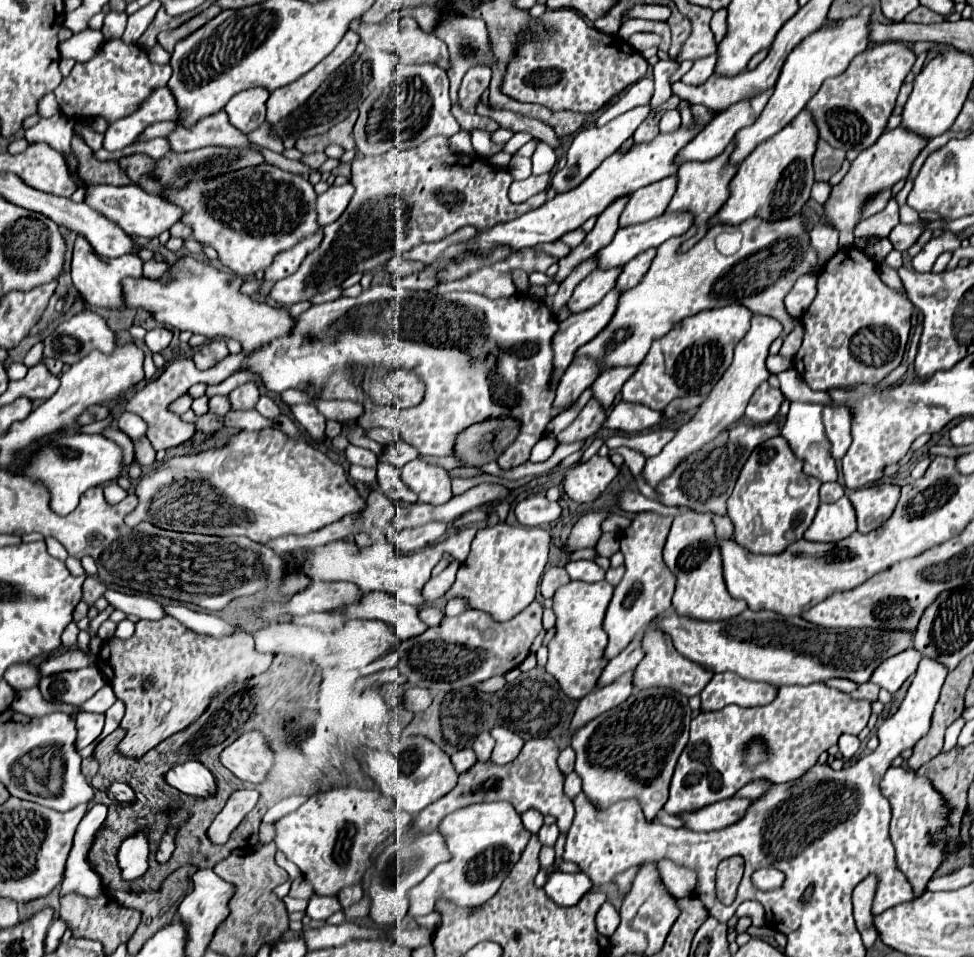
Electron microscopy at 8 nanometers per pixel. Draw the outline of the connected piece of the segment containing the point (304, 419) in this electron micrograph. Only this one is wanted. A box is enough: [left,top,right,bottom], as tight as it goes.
[291,404,325,444]

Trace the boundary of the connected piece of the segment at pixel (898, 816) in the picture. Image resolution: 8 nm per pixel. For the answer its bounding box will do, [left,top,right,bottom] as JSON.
[881,766,947,896]

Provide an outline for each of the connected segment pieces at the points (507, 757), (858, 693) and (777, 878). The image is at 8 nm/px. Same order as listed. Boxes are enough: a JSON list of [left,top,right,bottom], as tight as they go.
[[491,726,525,764],[851,682,879,702],[751,868,785,892]]

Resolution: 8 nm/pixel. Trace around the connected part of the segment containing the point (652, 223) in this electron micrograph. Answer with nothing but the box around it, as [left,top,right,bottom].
[593,212,693,268]

